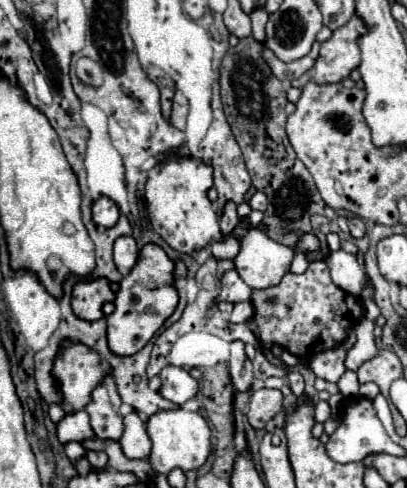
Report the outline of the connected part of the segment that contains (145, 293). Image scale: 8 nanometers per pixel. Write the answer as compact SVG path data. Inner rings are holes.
M145 244L139 250L135 268L121 280L121 288L115 298L115 312L107 316L107 338L109 348L117 356L137 354L153 334L165 324L175 312L179 294L175 288L175 264L167 252L157 244Z

